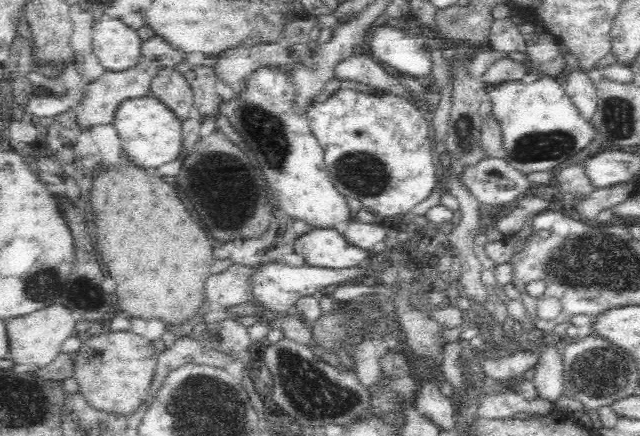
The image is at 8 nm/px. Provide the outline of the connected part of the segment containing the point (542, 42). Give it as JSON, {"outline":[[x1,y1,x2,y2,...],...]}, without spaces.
{"outline":[[550,33,537,35,537,43,530,44,527,56,535,72,556,77,566,70,566,58,556,49,556,39]]}

